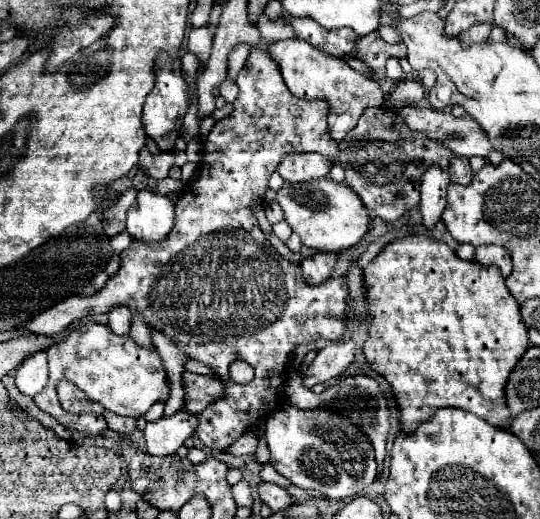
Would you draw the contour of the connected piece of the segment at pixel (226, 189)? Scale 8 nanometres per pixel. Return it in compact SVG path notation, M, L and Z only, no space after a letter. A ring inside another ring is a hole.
M262 49L250 51L246 65L238 73L236 85L240 87L240 95L234 101L234 111L226 119L218 121L208 133L200 159L200 175L186 185L184 193L176 201L176 223L168 237L158 243L134 239L130 247L120 253L118 273L108 279L108 283L96 295L68 297L22 325L22 329L28 329L32 333L56 335L64 331L66 325L82 317L106 315L120 305L126 307L132 315L142 317L150 329L170 337L184 355L208 365L222 381L224 395L198 413L196 437L210 449L226 449L226 445L232 445L252 427L266 423L268 405L284 399L284 383L288 379L284 355L292 355L296 347L312 345L320 337L342 337L346 311L346 279L330 277L320 285L308 285L302 279L300 265L278 255L278 251L268 243L266 235L250 213L250 203L254 199L264 199L268 179L276 171L284 155L314 151L330 157L332 161L338 159L338 145L328 135L326 101L306 101L290 95L278 71L278 63L274 63L274 59ZM236 359L250 363L256 371L254 379L248 385L228 381L228 367Z

